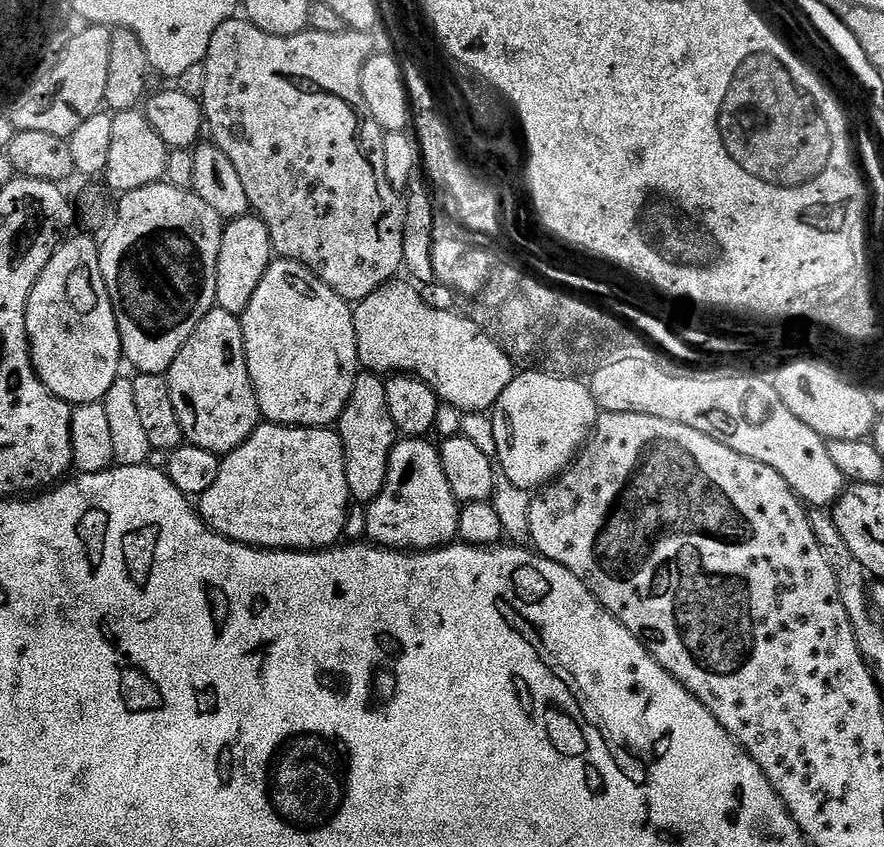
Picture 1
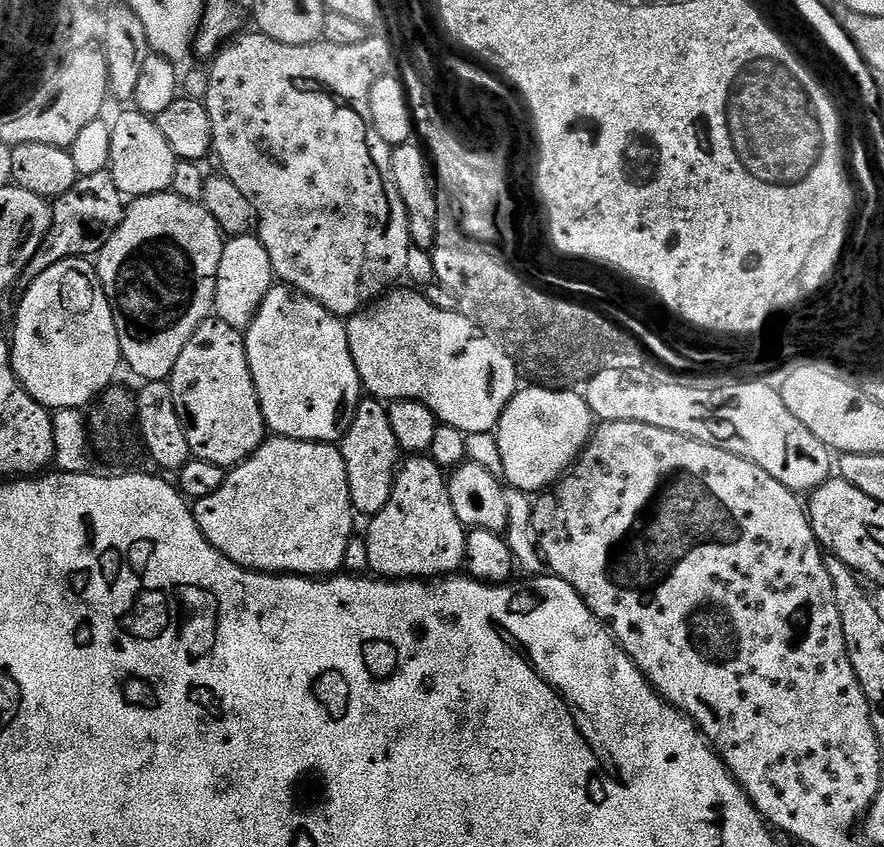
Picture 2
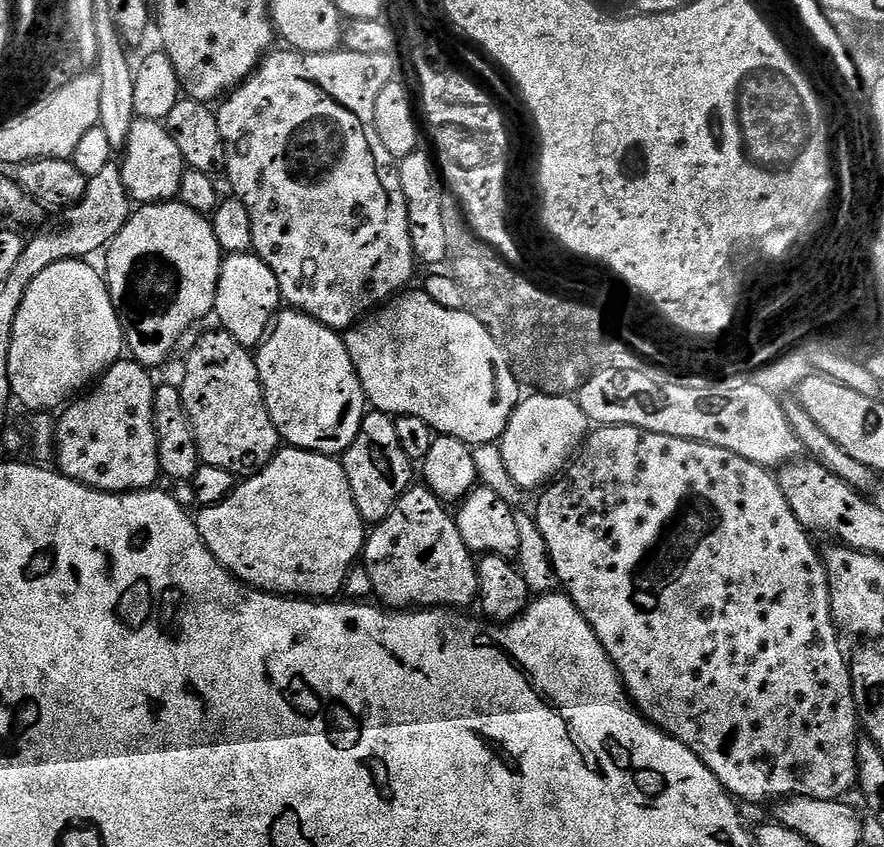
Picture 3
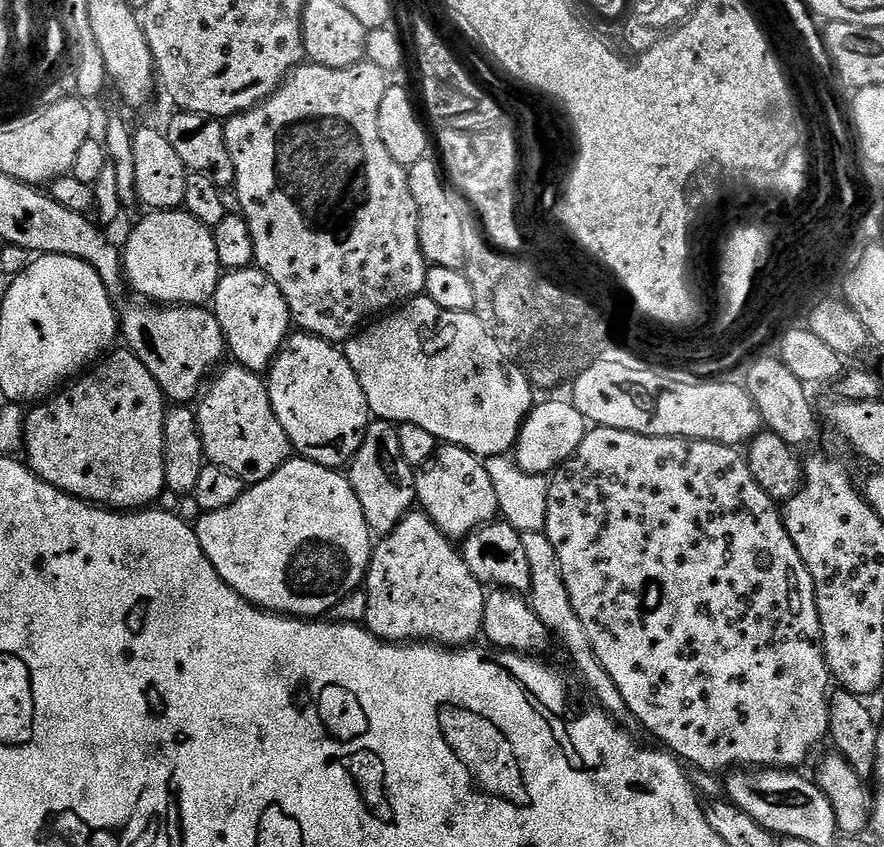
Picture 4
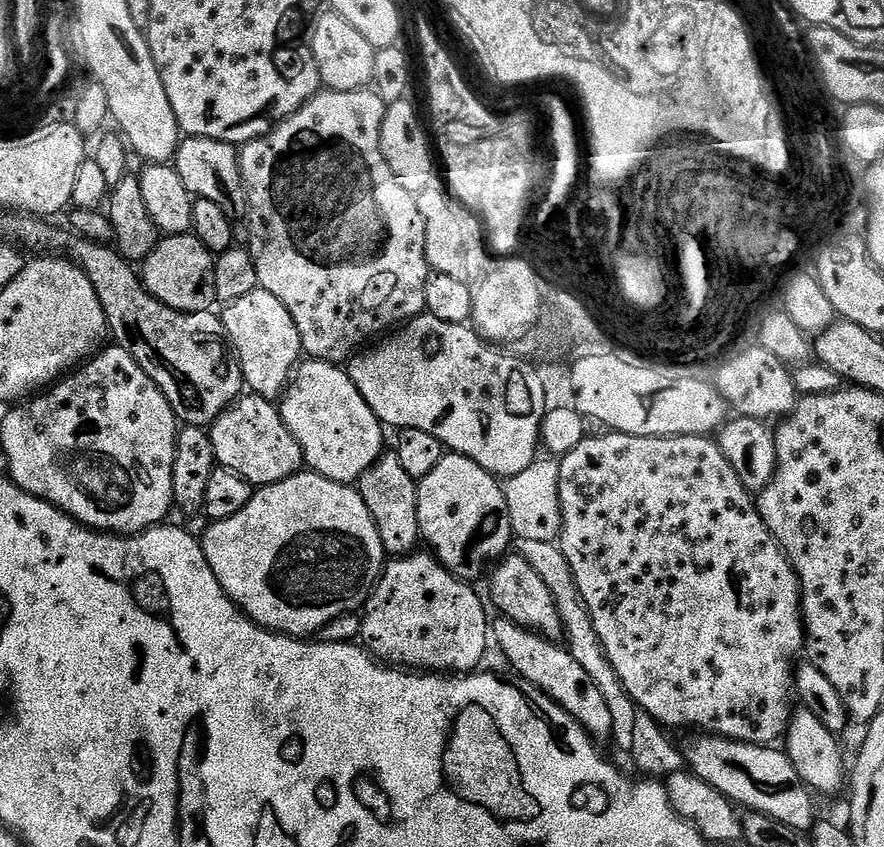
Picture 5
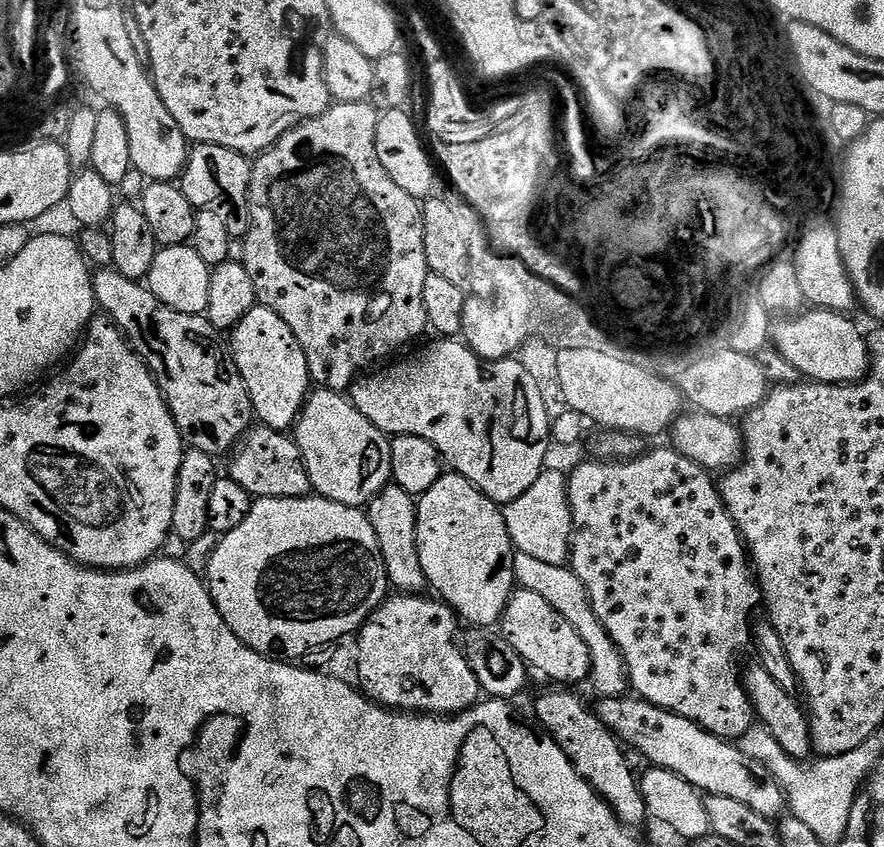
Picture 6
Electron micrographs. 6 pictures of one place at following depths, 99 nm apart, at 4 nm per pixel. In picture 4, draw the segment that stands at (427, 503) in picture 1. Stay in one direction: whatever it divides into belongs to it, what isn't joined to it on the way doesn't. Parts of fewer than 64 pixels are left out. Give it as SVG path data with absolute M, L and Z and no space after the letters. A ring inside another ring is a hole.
M413 510L372 549L363 623L379 640L468 646L484 627L483 586L461 549L434 526L424 511Z

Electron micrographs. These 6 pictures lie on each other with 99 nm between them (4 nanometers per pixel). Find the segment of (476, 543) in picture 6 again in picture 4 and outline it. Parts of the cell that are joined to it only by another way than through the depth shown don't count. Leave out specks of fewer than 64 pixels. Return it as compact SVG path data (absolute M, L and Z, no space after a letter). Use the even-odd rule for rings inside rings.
M453 444L437 447L435 459L416 472L416 504L453 542L463 541L477 528L497 519L500 507L494 482L484 468L484 460Z

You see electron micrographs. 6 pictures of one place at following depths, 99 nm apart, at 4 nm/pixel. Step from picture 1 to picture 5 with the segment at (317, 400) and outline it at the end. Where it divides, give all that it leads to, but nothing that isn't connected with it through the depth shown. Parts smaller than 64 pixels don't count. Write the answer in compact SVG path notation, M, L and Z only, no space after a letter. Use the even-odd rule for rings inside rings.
M305 359L297 367L282 399L278 404L278 415L284 419L285 426L290 434L300 444L304 455L305 465L311 471L325 476L327 480L333 480L339 484L355 485L361 477L364 477L377 463L386 451L384 445L385 425L370 410L366 398L354 386L347 371L336 364L327 364L321 360Z

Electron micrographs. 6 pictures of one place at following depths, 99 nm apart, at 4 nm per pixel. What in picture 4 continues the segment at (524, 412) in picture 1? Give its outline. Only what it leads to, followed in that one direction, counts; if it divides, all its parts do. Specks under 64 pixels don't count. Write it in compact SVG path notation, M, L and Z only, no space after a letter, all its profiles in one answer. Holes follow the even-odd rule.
M564 400L537 403L528 413L524 425L520 428L520 436L516 439L515 467L535 476L551 474L576 453L578 446L582 446L582 438L590 431L589 421L585 420L575 404Z

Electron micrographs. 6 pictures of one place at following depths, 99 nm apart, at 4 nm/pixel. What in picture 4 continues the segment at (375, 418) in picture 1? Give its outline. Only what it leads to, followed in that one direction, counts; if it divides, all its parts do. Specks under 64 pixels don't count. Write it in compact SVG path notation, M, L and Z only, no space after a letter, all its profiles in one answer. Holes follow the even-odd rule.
M377 419L369 423L360 449L356 451L352 463L347 465L346 475L354 494L358 494L358 502L362 502L362 514L366 514L368 527L377 537L389 536L394 526L398 526L398 522L402 522L402 518L413 511L416 504L416 472L402 458L402 446L398 446L396 428L389 421Z

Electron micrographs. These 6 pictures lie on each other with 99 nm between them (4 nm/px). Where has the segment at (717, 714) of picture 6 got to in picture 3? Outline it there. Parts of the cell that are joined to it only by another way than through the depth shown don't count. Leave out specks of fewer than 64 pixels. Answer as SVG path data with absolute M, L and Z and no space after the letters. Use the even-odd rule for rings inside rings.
M610 424L600 426L595 429L585 439L581 449L576 453L574 459L564 469L559 478L553 479L539 493L540 501L536 504L534 519L542 538L546 542L546 550L551 560L552 569L556 574L559 587L563 589L567 596L578 606L582 618L590 624L598 642L604 648L610 662L616 667L616 673L624 684L624 691L627 692L629 700L636 705L642 715L652 721L656 727L661 728L663 732L669 732L674 739L682 742L708 767L710 774L718 778L728 795L737 801L745 800L748 804L764 804L767 800L779 802L790 796L809 796L819 800L840 800L848 791L857 787L857 764L856 764L856 745L858 741L858 717L856 715L856 703L852 693L852 673L850 671L849 661L846 659L846 652L840 649L841 633L832 620L832 607L830 606L830 592L828 590L828 574L824 570L824 561L821 555L812 546L813 537L807 528L803 528L794 514L790 510L790 502L786 502L786 496L780 490L780 484L775 475L772 476L767 467L762 464L755 464L722 446L713 444L704 444L701 440L687 440L686 438L674 438L670 434L658 434L650 430L642 430L634 426L625 424Z

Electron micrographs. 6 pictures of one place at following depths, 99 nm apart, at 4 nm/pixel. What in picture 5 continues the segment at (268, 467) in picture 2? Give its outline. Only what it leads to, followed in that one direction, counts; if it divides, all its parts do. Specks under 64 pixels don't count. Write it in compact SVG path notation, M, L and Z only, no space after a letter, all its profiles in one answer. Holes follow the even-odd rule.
M301 470L296 473L295 476L291 476L290 478L283 480L278 484L270 484L264 487L261 487L259 490L253 491L252 493L252 501L248 503L246 507L243 508L238 514L234 516L234 518L228 518L226 520L218 520L207 525L208 533L205 536L202 536L202 547L204 550L204 557L206 558L206 562L210 566L210 570L214 574L214 578L218 583L220 583L220 588L225 592L228 597L232 599L233 604L236 605L237 608L240 609L241 613L245 617L248 616L250 619L253 620L256 624L261 624L264 628L273 628L273 633L276 634L287 634L289 637L292 638L304 638L307 632L316 632L319 628L324 628L327 624L332 624L335 620L340 620L343 616L348 616L351 612L359 613L361 609L367 605L368 601L372 599L372 592L376 589L376 584L379 582L380 577L383 576L384 570L386 567L386 553L384 551L384 547L382 546L382 538L378 534L378 526L374 522L374 518L370 514L370 510L366 506L366 502L363 498L360 497L359 491L355 487L349 486L347 484L339 484L338 482L334 482L333 480L327 480L325 476L320 476L317 472L311 470Z

